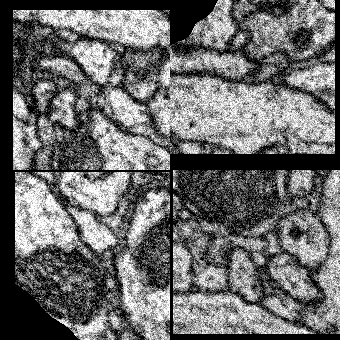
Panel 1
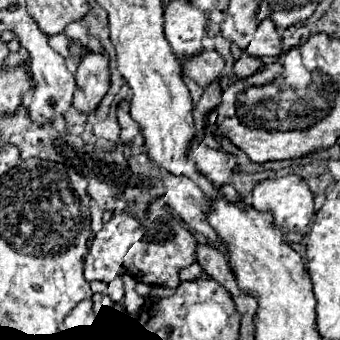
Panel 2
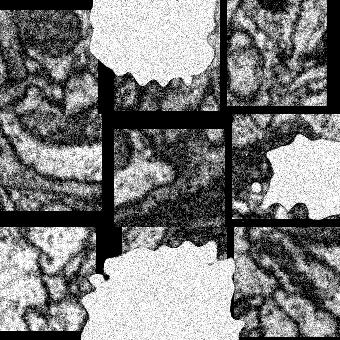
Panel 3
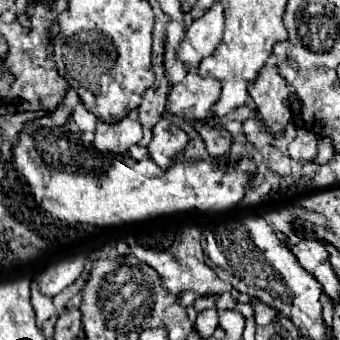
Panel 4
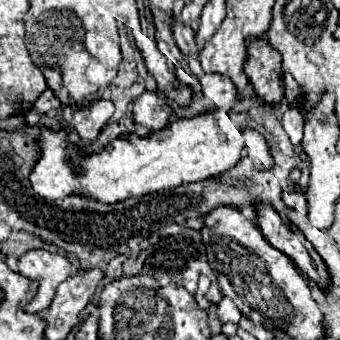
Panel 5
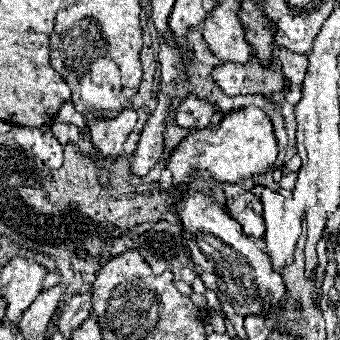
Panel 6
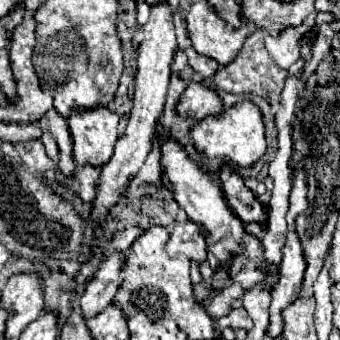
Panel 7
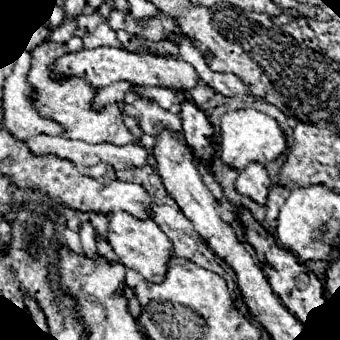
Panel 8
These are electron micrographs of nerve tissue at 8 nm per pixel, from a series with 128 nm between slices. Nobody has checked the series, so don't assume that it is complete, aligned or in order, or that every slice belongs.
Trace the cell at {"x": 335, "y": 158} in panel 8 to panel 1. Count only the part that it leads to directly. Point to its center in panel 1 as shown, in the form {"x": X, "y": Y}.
{"x": 67, "y": 70}

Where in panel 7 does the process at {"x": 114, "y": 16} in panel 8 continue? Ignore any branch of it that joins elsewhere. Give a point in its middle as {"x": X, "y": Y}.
{"x": 238, "y": 318}

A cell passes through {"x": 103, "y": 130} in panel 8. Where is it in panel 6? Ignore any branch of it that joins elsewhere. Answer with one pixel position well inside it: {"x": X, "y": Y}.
{"x": 139, "y": 314}

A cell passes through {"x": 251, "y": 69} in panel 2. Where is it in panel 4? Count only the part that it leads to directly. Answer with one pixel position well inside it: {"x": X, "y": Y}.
{"x": 91, "y": 181}

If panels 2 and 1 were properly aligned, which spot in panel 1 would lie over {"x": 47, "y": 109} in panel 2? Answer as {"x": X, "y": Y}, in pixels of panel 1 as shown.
{"x": 308, "y": 239}

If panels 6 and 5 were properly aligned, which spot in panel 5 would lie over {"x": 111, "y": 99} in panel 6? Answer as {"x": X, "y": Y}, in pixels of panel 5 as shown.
{"x": 85, "y": 97}

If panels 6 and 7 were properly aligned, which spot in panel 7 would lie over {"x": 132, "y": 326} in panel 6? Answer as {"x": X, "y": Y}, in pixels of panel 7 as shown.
{"x": 148, "y": 328}

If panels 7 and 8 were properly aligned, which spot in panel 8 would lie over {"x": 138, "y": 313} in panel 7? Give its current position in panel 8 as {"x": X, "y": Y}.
{"x": 41, "y": 101}

